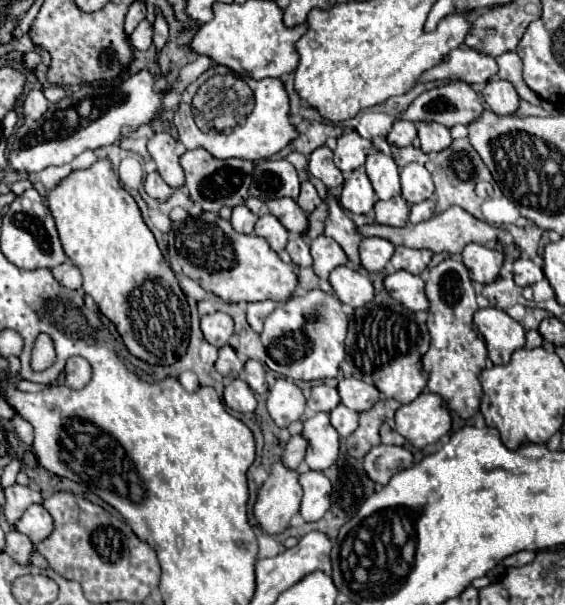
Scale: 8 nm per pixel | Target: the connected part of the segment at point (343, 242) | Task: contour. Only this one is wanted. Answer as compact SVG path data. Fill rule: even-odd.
M310 175L310 183L314 183L314 187L318 189L320 197L328 197L328 219L326 219L326 237L332 237L348 255L350 265L354 271L360 271L360 257L358 257L358 245L362 241L362 235L358 233L354 221L342 211L340 203L336 197L328 195L328 189L324 187L322 181L318 181L316 177Z

